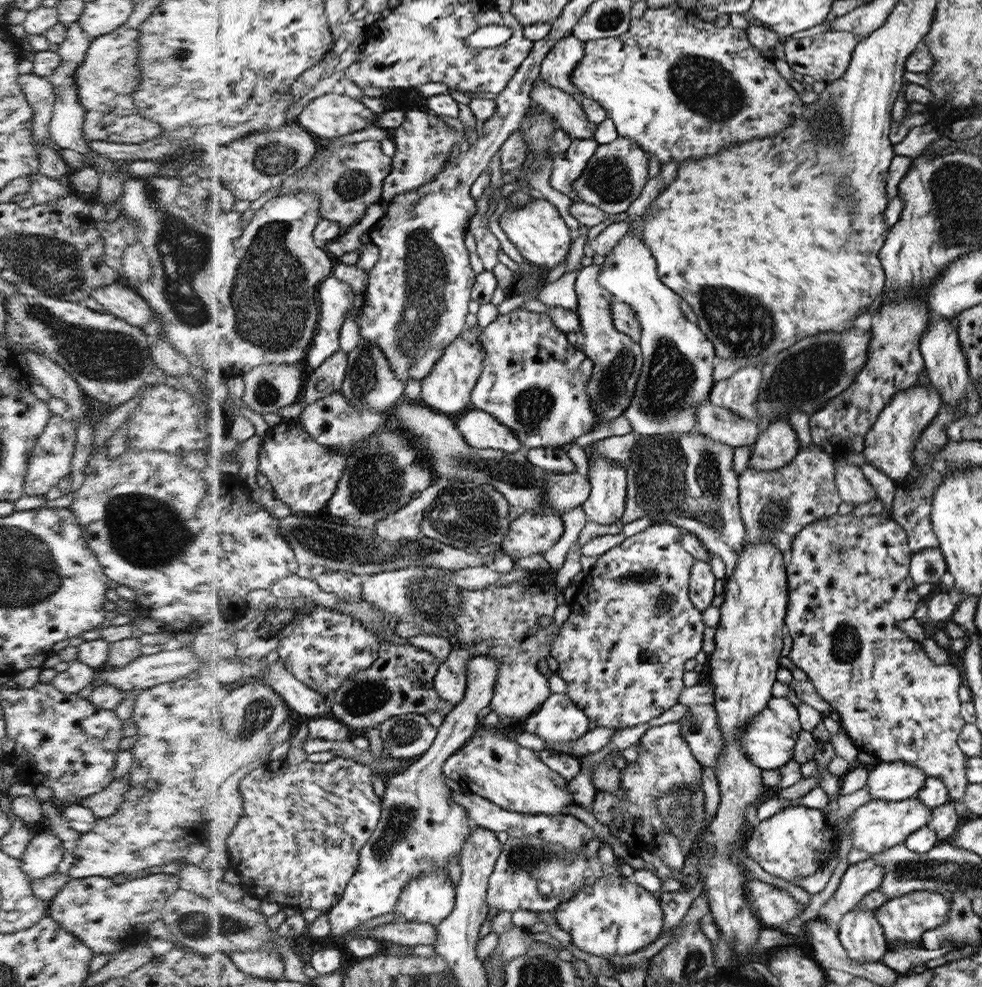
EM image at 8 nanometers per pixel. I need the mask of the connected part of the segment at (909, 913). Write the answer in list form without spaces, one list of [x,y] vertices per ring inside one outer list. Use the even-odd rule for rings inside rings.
[[[918,891],[917,893],[908,893],[904,896],[887,900],[878,908],[875,908],[875,919],[882,927],[887,942],[921,942],[922,935],[927,930],[934,930],[942,926],[950,918],[951,904],[941,893],[932,891]]]

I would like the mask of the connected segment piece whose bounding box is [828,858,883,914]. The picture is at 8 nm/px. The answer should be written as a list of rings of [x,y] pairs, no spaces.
[[[871,858],[850,865],[841,877],[840,885],[828,899],[830,906],[836,906],[838,912],[848,912],[869,892],[877,890],[883,879],[881,864]]]

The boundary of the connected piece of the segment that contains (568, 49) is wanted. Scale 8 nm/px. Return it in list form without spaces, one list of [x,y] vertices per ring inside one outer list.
[[[570,34],[548,52],[542,61],[539,79],[571,94],[579,101],[582,94],[578,92],[578,88],[570,78],[573,77],[574,69],[583,57],[585,57],[585,44]]]

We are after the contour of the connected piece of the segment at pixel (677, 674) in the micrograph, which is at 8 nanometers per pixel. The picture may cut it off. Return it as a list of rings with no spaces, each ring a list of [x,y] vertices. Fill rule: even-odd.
[[[653,524],[640,534],[624,539],[618,546],[615,546],[616,548],[602,554],[579,584],[578,591],[571,602],[570,615],[562,624],[560,632],[551,645],[549,654],[558,661],[555,674],[567,682],[565,693],[572,702],[576,702],[585,711],[592,722],[596,722],[598,727],[632,728],[637,724],[652,721],[654,717],[660,717],[665,710],[671,709],[677,704],[678,695],[684,689],[684,684],[682,684],[684,662],[694,658],[702,650],[702,632],[704,632],[702,612],[692,604],[689,597],[689,578],[695,559],[684,548],[684,534],[686,534],[685,530],[670,524]]]

